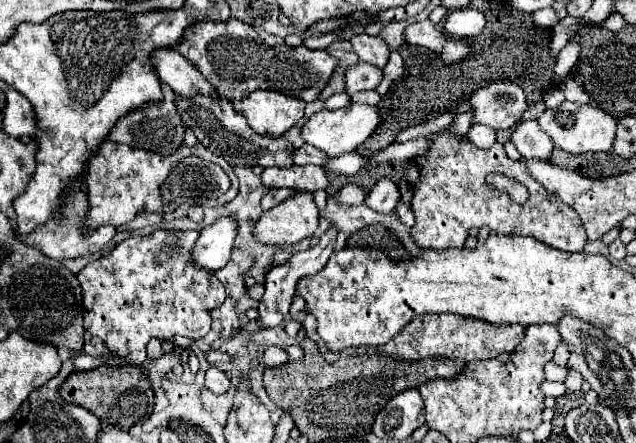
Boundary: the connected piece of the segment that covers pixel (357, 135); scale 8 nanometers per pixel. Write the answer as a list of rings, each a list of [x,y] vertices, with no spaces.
[[[348,104],[338,110],[316,112],[302,128],[302,138],[304,138],[304,142],[324,150],[330,158],[334,158],[334,156],[340,156],[342,152],[356,150],[376,130],[376,124],[378,124],[378,110],[374,106]]]

